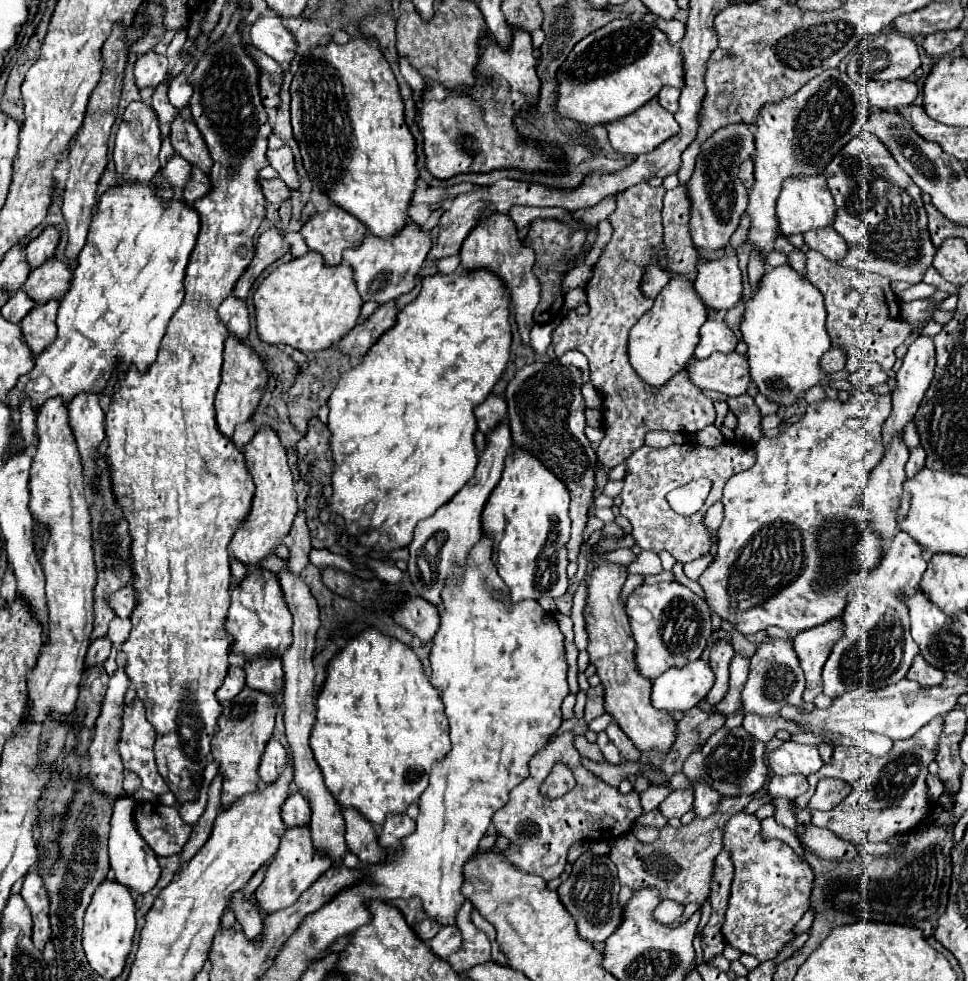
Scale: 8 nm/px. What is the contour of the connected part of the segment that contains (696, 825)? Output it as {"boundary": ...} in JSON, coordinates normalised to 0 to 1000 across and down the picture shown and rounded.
{"boundary":[[[776,810],[745,814],[745,829],[741,829],[741,833],[732,833],[730,837],[720,837],[718,833],[712,841],[704,845],[695,845],[693,841],[687,841],[683,845],[681,855],[675,859],[660,859],[654,849],[646,849],[637,853],[629,874],[639,886],[642,902],[650,902],[650,904],[673,902],[681,906],[685,916],[695,916],[706,923],[720,918],[726,923],[735,904],[739,874],[747,865],[749,841],[757,831],[765,829],[776,814],[778,814]]]}

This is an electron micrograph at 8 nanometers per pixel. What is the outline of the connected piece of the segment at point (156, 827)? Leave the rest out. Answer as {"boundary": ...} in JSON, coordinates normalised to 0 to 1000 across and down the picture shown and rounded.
{"boundary":[[[164,817],[144,819],[139,823],[139,839],[152,861],[166,874],[185,870],[197,851],[197,841],[187,835],[185,827]]]}

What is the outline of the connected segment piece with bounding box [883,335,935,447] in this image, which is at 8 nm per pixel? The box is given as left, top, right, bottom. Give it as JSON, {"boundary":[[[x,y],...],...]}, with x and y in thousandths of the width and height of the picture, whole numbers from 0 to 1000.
{"boundary":[[[949,341],[937,356],[935,364],[933,364],[933,372],[927,378],[927,397],[923,399],[923,419],[916,425],[916,429],[912,431],[912,454],[918,456],[920,448],[931,445],[933,437],[937,435],[937,431],[945,425],[947,413],[951,409],[951,405],[956,403],[956,397],[960,394],[962,386],[964,386],[964,374],[966,374],[966,352],[964,352],[964,344],[960,341]]]}

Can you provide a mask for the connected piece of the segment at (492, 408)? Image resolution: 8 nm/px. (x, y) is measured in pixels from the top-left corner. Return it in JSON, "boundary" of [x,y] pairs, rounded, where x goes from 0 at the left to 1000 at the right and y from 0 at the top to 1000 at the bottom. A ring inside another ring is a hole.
{"boundary":[[[505,403],[499,409],[499,413],[495,413],[491,417],[491,425],[493,425],[493,431],[495,431],[495,439],[507,441],[524,425],[522,407],[513,405],[513,403]]]}

